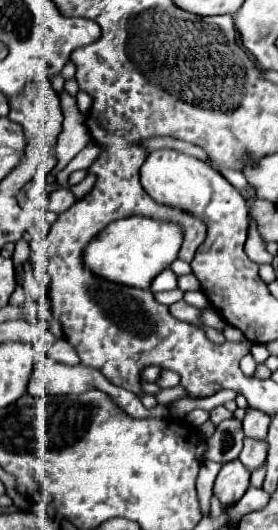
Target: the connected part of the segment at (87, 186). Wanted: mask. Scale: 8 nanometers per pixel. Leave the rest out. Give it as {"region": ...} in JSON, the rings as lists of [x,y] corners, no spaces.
{"region":[[[88,173],[88,175],[78,183],[78,185],[70,185],[68,189],[72,191],[72,195],[74,195],[76,199],[80,199],[80,197],[84,197],[84,195],[92,189],[92,185],[94,185],[94,175]]]}

